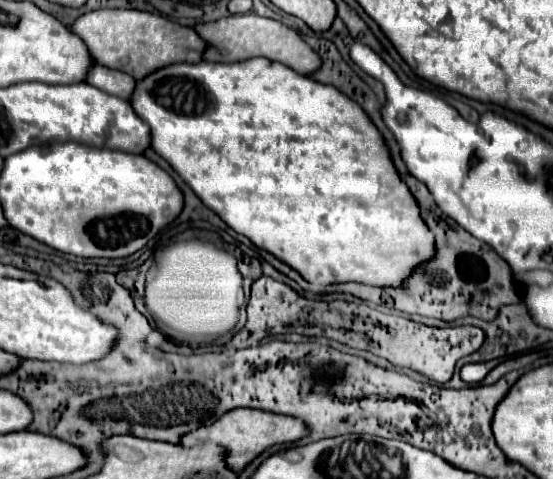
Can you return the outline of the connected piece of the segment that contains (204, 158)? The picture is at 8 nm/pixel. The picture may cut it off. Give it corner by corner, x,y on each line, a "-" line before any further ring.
255,57
251,61
241,63
177,63
163,67
143,81
137,83
137,89
131,97
131,105
135,113
151,127
153,137
153,149
171,163
171,167
181,175
185,183
197,193
197,197
215,211
231,229
237,233
243,233
249,237
259,249
269,251
279,261
293,267
305,281
317,283
317,285
337,285
337,283
363,283
371,287
397,287
403,289
413,269
417,269
421,263
435,259
435,239
421,219
421,209
415,197
411,195
409,187
401,181
393,161
391,153
385,145
383,135
373,125
369,115
347,95
337,91
331,85
323,85
313,81
311,77
299,75
287,65
279,65
275,61
267,61
263,57

